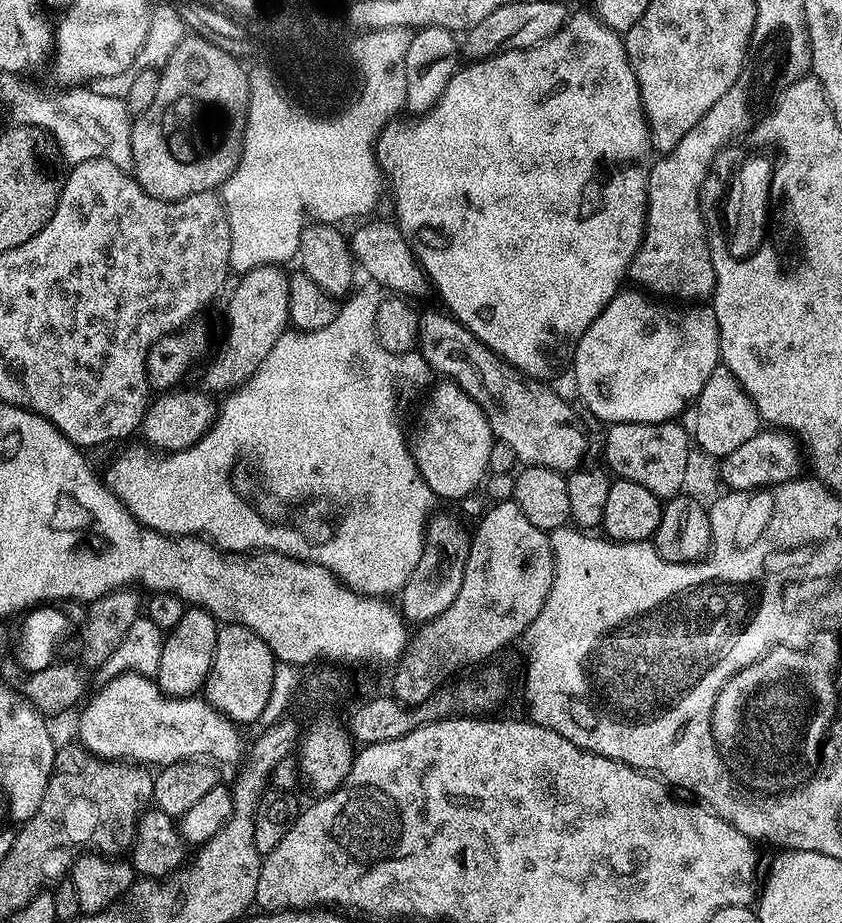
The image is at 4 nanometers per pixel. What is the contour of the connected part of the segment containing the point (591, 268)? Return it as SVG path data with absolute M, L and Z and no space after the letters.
M588 10L578 13L577 16L575 13L559 32L555 32L549 40L543 40L541 44L535 44L532 48L501 50L494 56L476 58L468 63L472 64L466 65L467 63L465 63L463 66L457 67L454 78L450 78L442 98L438 98L438 102L433 108L429 108L427 112L412 118L416 120L410 121L409 124L399 124L400 120L396 118L389 121L388 125L380 131L380 137L376 139L376 162L380 165L381 173L386 177L387 183L388 180L392 183L392 196L396 199L395 223L398 225L400 233L406 238L410 250L416 255L420 267L424 269L424 275L428 277L431 287L433 289L436 287L441 302L445 304L441 305L458 323L466 326L466 330L470 330L470 334L479 338L491 352L502 357L510 367L517 368L526 378L548 382L551 381L550 378L555 372L560 372L563 368L565 371L571 365L572 357L576 354L576 347L582 338L582 334L586 334L586 330L592 325L594 318L598 318L598 314L602 314L602 310L606 310L606 306L615 298L616 293L621 291L623 284L620 283L625 283L630 262L644 237L644 219L648 209L648 170L654 160L652 139L648 136L648 120L644 117L644 107L638 90L638 82L634 78L634 70L628 61L621 33L606 27L596 15Z

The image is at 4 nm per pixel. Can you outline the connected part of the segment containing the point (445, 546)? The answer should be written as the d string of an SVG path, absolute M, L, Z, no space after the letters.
M433 519L426 529L424 553L406 586L398 593L398 607L405 621L427 622L441 616L462 586L462 574L466 570L469 535L465 534L450 520Z

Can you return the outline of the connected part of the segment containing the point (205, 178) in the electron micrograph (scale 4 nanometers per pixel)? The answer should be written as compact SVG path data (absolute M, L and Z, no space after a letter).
M185 35L184 40L171 54L164 66L159 69L160 81L158 82L158 95L141 116L135 117L132 122L132 166L131 171L134 178L142 186L146 194L150 194L159 200L181 200L190 194L202 194L219 189L230 178L230 174L238 166L242 146L244 145L244 131L248 121L248 72L245 65L242 66L224 48L219 48L217 41L212 38L205 38L203 35Z

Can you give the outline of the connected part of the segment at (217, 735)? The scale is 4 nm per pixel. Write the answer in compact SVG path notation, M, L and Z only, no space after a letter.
M134 672L115 677L97 689L87 697L75 721L79 743L92 755L107 762L135 762L140 766L175 766L201 758L217 765L241 763L241 729L207 699L168 696L155 679Z

